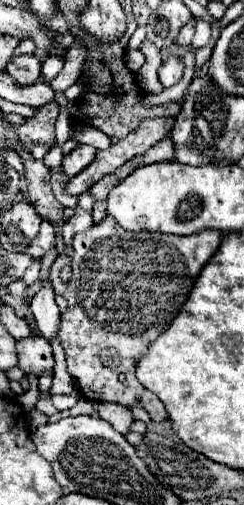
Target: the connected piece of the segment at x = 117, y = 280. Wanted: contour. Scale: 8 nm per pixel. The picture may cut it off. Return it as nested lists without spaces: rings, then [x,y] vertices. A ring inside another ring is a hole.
[[[111,215],[95,223],[91,229],[77,233],[71,243],[71,253],[61,253],[51,267],[53,289],[67,299],[67,309],[61,315],[61,347],[67,357],[67,371],[75,379],[81,395],[97,403],[119,403],[123,407],[141,407],[153,421],[165,421],[165,407],[159,397],[147,391],[135,377],[135,357],[141,357],[147,351],[147,345],[159,337],[159,333],[173,321],[183,303],[189,297],[189,291],[201,271],[201,267],[211,259],[221,243],[223,233],[217,229],[203,229],[193,235],[161,235],[149,231],[125,231]],[[63,265],[73,267],[73,277],[65,285],[59,279]],[[119,375],[125,375],[127,381],[121,383]]]

